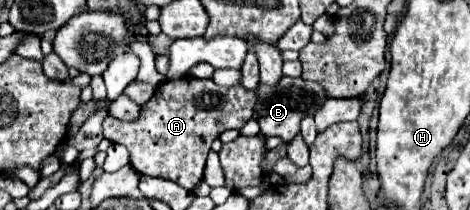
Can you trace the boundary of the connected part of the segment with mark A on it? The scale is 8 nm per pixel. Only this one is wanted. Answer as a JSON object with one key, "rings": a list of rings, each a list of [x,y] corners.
{"rings":[[[184,76],[176,82],[166,80],[164,84],[160,84],[154,92],[154,98],[150,98],[150,102],[146,102],[146,106],[142,106],[142,114],[136,122],[122,122],[122,120],[116,120],[114,116],[106,116],[104,138],[112,144],[122,144],[128,148],[130,166],[136,172],[170,180],[170,182],[192,192],[194,186],[202,180],[202,172],[204,172],[206,156],[210,152],[210,144],[224,130],[230,130],[230,128],[240,130],[252,118],[254,106],[256,106],[256,92],[254,90],[246,90],[242,86],[224,88],[224,86],[214,84],[214,80],[200,80],[194,76]]]}

